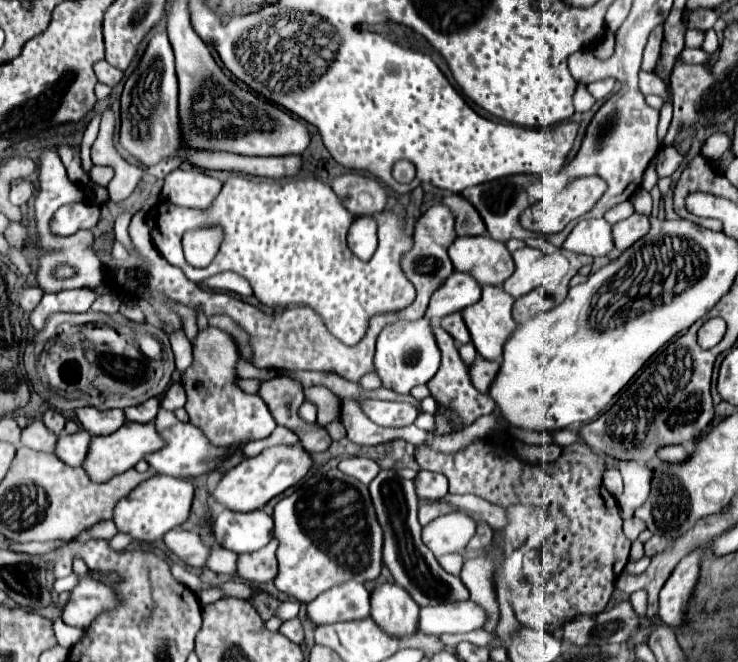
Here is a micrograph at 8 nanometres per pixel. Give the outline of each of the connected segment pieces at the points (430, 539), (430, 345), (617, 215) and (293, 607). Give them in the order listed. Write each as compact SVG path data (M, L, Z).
M463 512L435 518L423 528L425 546L439 558L443 554L461 552L475 534L475 520Z
M425 318L417 322L395 322L387 326L377 338L377 352L373 360L373 372L381 378L383 388L389 388L397 394L409 394L413 386L427 384L439 370L441 352L433 338L431 326Z
M627 200L627 202L621 202L621 204L613 206L613 208L605 214L605 220L607 220L609 224L617 224L619 220L629 218L633 212L635 212L635 210L633 210L633 204Z
M287 600L283 602L277 610L275 610L275 616L281 620L281 622L287 622L291 618L295 618L299 612L299 602L297 600Z

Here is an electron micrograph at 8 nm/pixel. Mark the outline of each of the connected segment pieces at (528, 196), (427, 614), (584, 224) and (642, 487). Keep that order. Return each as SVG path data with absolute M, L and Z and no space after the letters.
M519 174L519 176L507 176L507 178L499 178L499 180L493 180L493 182L485 182L485 184L479 184L479 186L465 188L459 194L465 200L469 200L475 206L475 210L481 214L481 218L483 218L483 222L485 222L487 232L489 232L491 238L501 240L501 242L507 242L511 238L525 240L525 238L533 238L535 234L529 232L529 230L525 230L525 228L521 228L519 216L521 216L521 212L527 206L535 204L541 198L539 184L541 184L539 176Z
M461 600L441 606L421 608L419 630L429 636L439 634L465 634L483 628L487 622L485 610L473 600Z
M581 220L567 240L563 242L563 248L575 254L587 254L591 258L595 256L607 256L613 250L611 240L611 226L601 220Z
M605 456L605 470L617 468L623 476L625 490L617 498L619 514L623 520L632 518L634 512L649 496L649 466L635 460L615 460Z

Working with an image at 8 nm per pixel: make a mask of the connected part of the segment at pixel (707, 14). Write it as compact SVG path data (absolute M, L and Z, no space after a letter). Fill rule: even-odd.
M693 10L693 14L683 14L683 24L687 28L709 30L709 28L713 28L717 18L719 16L715 14L715 10Z

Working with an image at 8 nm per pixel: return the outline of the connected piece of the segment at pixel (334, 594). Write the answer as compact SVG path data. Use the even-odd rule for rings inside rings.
M345 582L323 592L307 604L307 618L315 624L335 624L343 620L369 618L369 590L359 582Z

